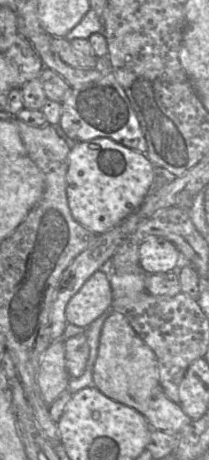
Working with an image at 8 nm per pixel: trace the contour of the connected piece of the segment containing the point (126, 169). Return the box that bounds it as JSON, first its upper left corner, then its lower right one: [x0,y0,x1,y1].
[66,137,154,234]

